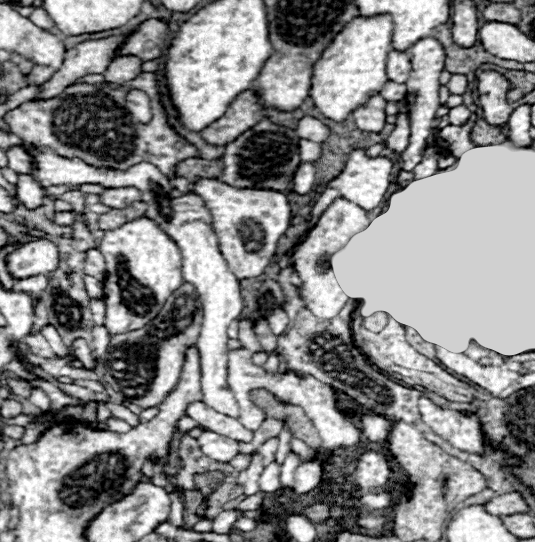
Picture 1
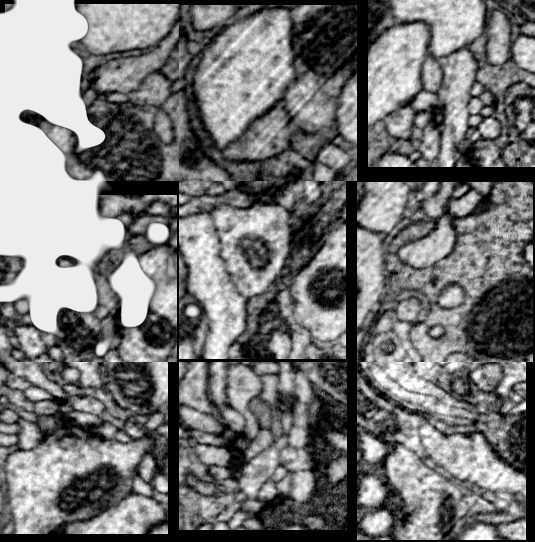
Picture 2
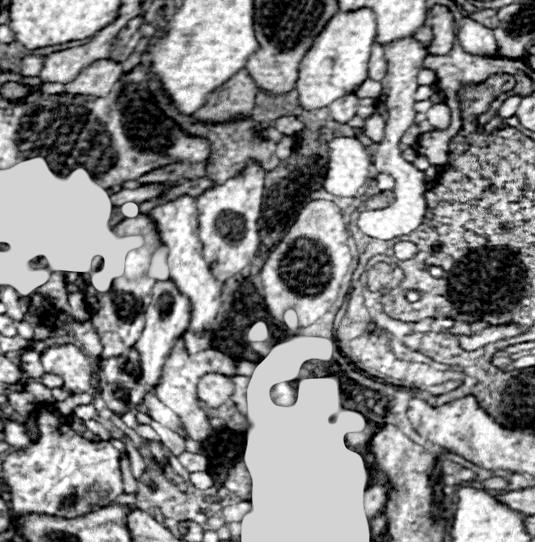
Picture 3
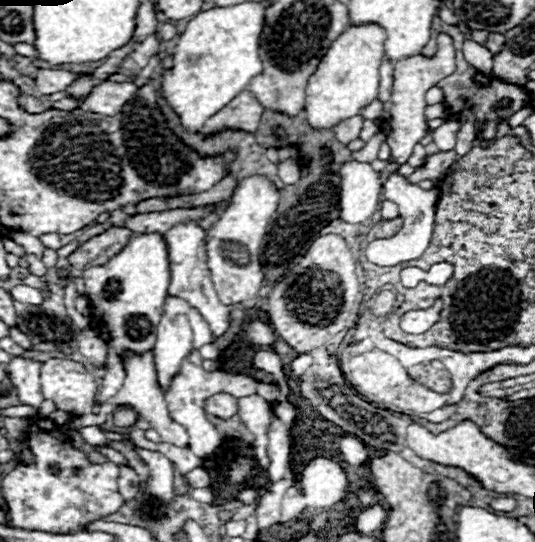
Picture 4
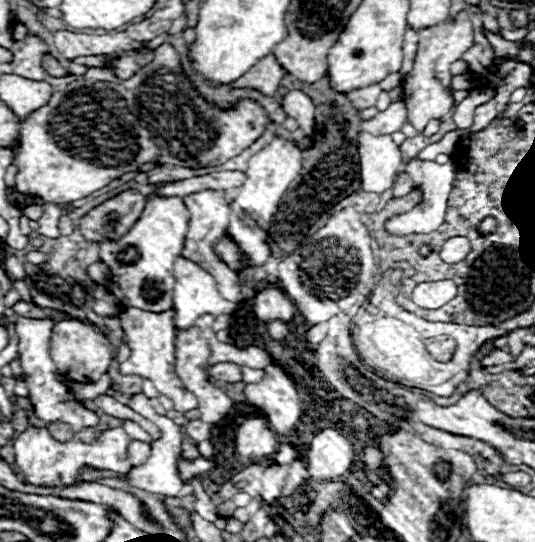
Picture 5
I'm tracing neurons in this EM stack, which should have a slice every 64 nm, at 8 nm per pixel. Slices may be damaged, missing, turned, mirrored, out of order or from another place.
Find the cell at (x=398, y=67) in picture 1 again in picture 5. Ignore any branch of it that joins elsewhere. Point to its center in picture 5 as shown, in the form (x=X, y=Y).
(x=410, y=42)

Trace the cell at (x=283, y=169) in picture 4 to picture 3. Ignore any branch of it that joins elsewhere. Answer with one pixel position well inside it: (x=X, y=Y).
(x=284, y=149)

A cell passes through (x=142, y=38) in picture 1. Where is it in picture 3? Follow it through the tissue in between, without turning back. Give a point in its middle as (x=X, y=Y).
(x=123, y=47)

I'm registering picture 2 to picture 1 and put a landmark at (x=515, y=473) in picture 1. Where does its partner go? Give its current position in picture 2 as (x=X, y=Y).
(x=515, y=500)

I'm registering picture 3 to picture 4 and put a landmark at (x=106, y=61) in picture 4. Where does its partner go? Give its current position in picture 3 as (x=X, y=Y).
(x=91, y=41)

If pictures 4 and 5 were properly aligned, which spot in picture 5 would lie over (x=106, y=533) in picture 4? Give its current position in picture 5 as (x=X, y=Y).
(x=114, y=499)

